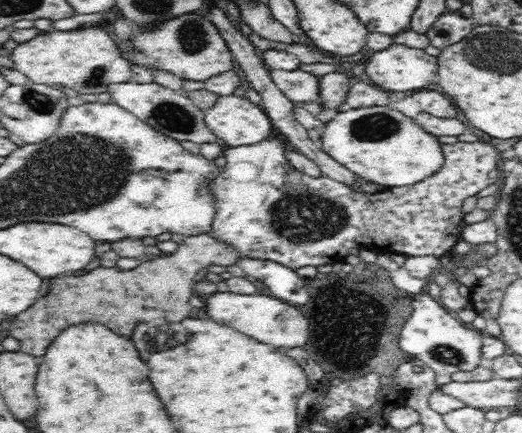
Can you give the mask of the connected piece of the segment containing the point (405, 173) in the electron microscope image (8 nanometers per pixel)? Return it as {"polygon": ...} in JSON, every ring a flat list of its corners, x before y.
{"polygon":[[397,105,371,106,338,112,333,119,326,122,321,135,320,145,337,162,345,165,361,181,393,187,413,186,437,174,445,165,445,153,437,135,429,133,417,120,407,117,399,111]]}

